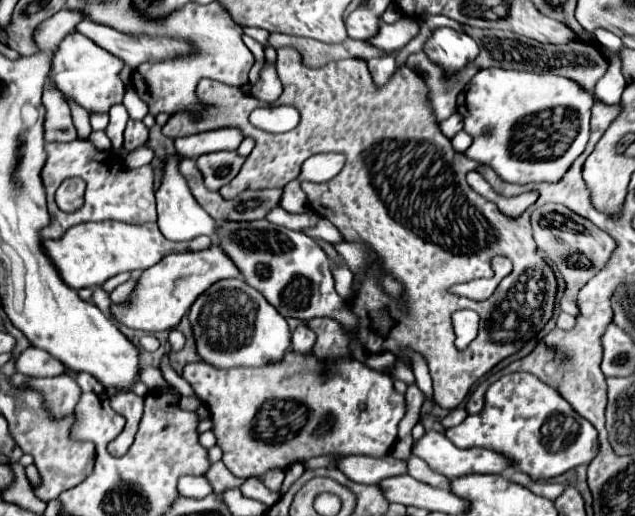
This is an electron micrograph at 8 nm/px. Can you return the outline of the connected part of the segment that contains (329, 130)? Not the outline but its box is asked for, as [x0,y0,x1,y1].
[163,49,557,409]

